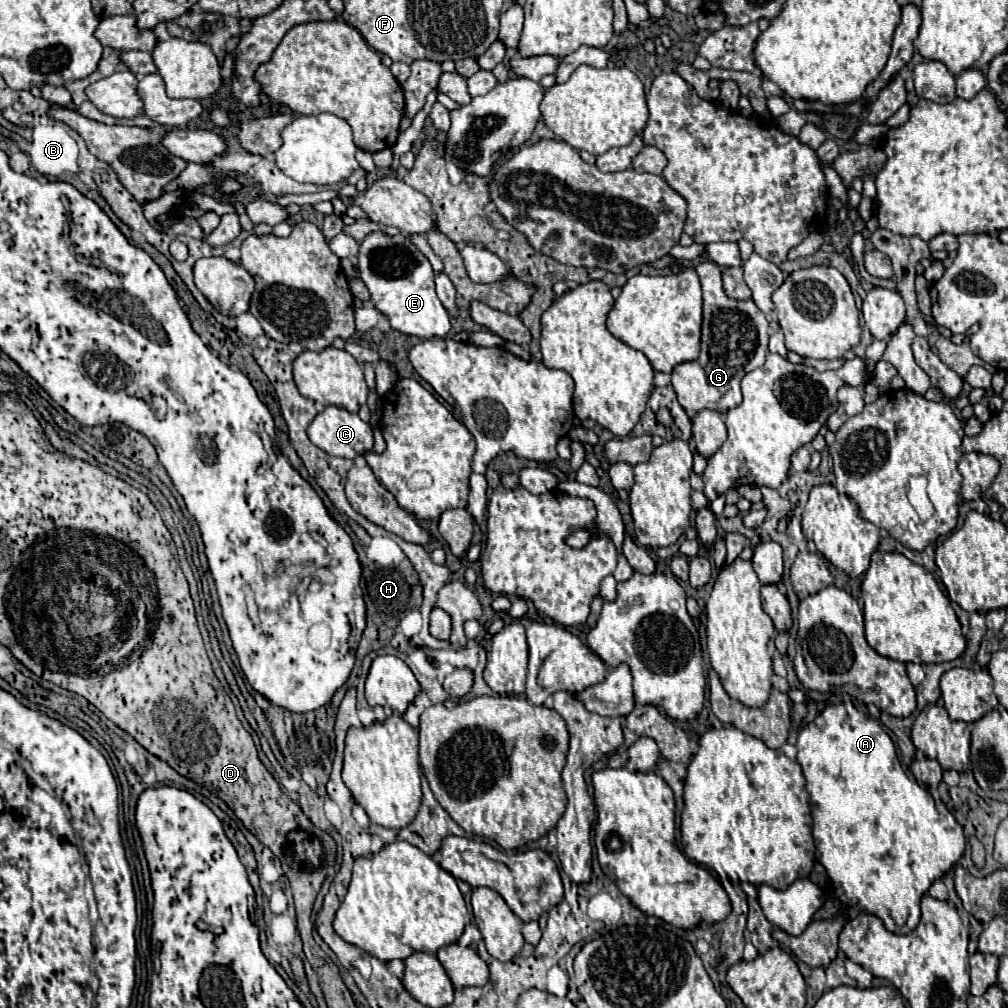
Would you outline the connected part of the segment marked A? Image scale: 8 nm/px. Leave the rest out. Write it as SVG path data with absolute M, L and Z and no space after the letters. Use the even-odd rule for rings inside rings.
M842 701L842 703L834 703L834 705L826 705L826 709L816 715L814 721L810 721L798 735L798 757L796 761L800 763L802 767L802 773L804 773L804 779L806 779L806 789L810 793L810 801L812 801L812 819L814 819L814 825L812 825L812 835L814 835L814 843L816 843L816 859L824 865L824 869L828 871L830 875L830 881L832 881L832 887L834 887L834 895L852 911L860 911L860 913L872 913L876 917L882 919L884 927L896 935L904 935L904 933L910 933L916 929L918 921L920 921L920 899L922 895L928 891L928 887L944 877L946 871L950 871L956 861L962 857L964 853L964 847L966 847L966 839L964 839L964 833L962 833L962 827L960 823L954 819L954 815L946 809L946 805L942 805L942 802L936 802L932 799L932 795L920 787L916 781L908 779L908 775L904 773L900 761L898 761L898 755L896 755L896 747L890 739L890 735L880 727L878 721L874 721L870 715L858 711L852 701Z

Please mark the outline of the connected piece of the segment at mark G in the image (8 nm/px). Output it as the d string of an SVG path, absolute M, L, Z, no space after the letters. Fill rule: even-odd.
M712 261L696 265L704 293L704 321L702 321L702 353L692 363L680 363L672 371L672 385L678 403L686 413L696 415L704 409L726 413L742 403L740 381L748 371L764 365L768 353L768 321L752 301L730 299L722 289L720 267Z

